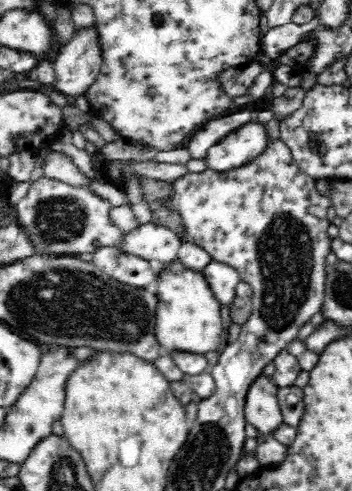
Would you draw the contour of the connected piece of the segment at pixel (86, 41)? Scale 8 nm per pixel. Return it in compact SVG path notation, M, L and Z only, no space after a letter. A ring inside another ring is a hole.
M96 27L77 29L71 41L61 45L55 61L53 87L69 99L84 95L99 75L102 51Z

